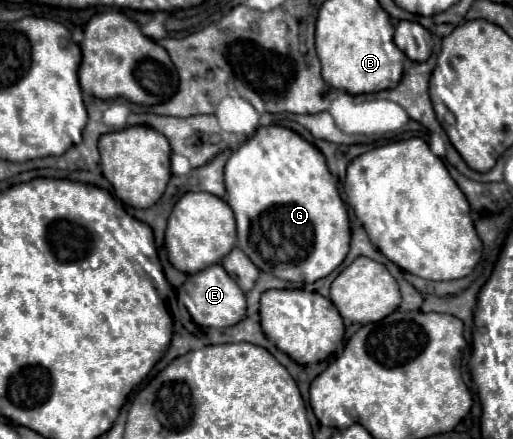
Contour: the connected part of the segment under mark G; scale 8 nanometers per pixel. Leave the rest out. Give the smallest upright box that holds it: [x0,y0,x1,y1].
[224,124,350,282]

